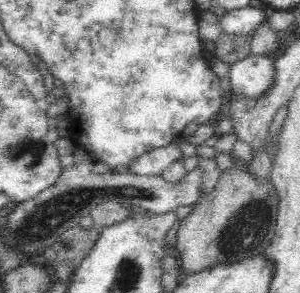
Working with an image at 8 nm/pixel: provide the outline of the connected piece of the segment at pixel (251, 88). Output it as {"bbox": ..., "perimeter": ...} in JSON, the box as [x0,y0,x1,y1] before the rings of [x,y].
{"bbox":[227,56,273,97],"perimeter":[[[247,56],[229,64],[227,76],[234,96],[261,97],[273,86],[273,61],[270,56]]]}

